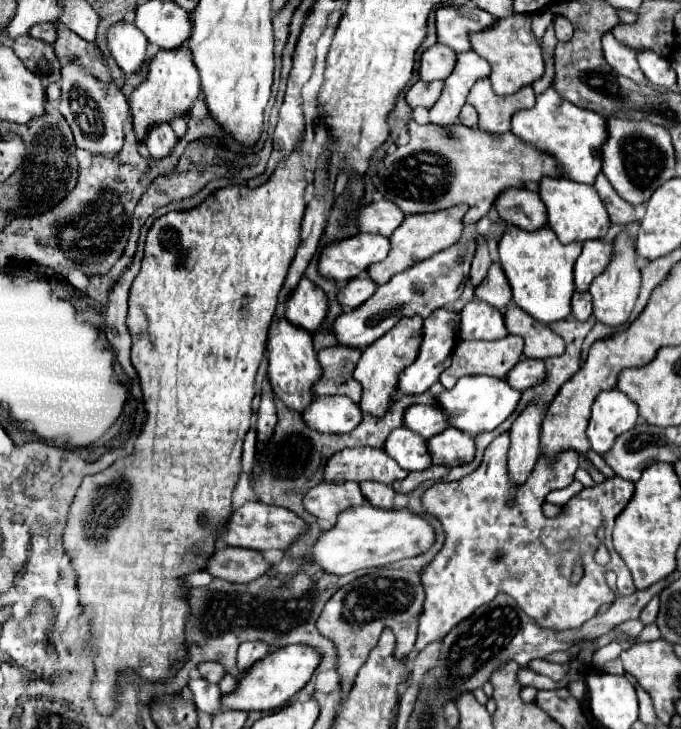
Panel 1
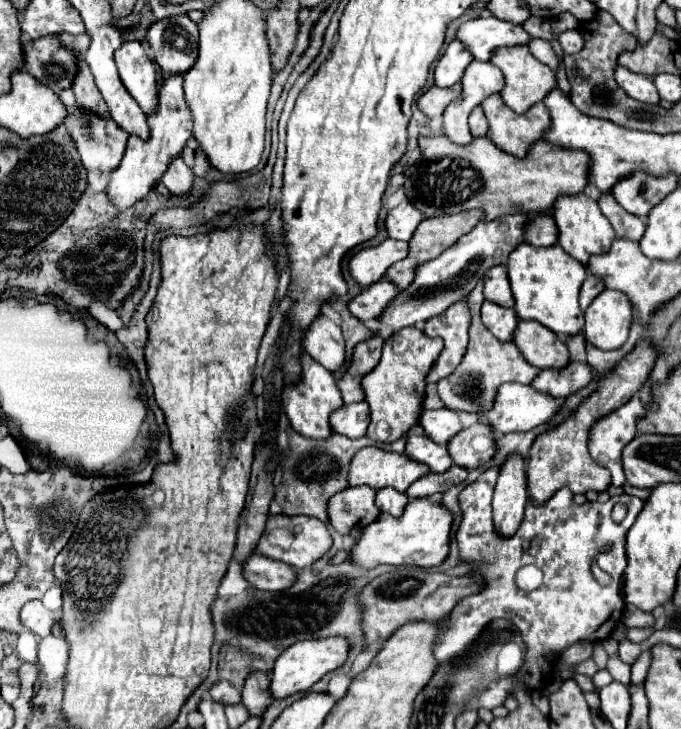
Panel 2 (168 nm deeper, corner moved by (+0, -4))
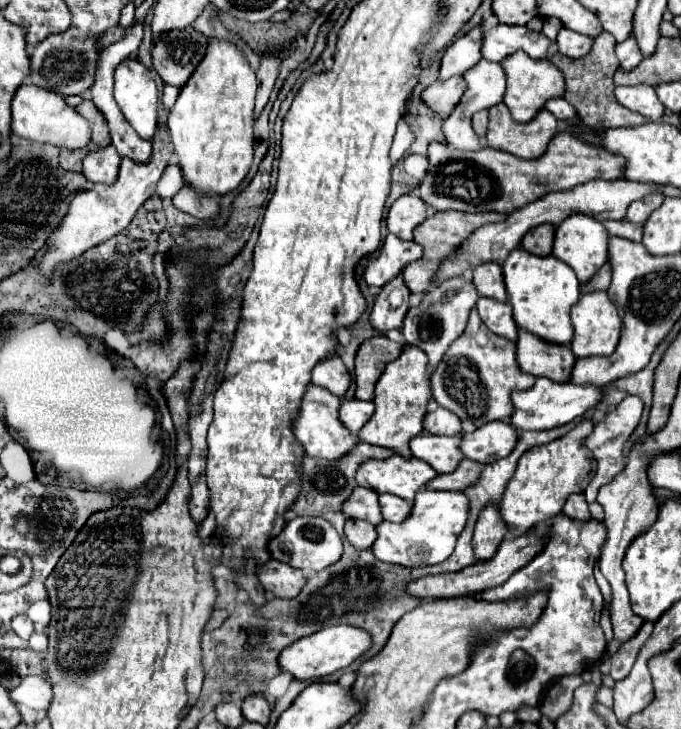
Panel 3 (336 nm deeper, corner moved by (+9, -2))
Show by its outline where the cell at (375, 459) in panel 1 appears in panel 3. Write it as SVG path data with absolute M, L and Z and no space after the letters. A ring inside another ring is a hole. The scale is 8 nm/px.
M393 454L385 460L365 460L355 472L355 480L363 488L375 492L397 494L403 500L413 502L415 492L423 488L437 472L423 460L403 458Z

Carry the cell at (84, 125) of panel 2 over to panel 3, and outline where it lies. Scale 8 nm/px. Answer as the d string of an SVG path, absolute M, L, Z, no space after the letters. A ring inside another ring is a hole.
M109 144L105 148L89 152L83 158L81 164L83 164L83 174L87 176L89 182L107 182L107 184L111 184L117 178L119 162L121 162L119 152L115 150L113 144Z

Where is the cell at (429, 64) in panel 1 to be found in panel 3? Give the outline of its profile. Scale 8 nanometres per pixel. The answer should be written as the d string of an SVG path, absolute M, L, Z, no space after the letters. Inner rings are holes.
M473 28L461 38L457 38L443 54L439 64L439 76L437 80L447 80L455 74L463 74L471 66L475 66L481 60L479 54L479 34L481 28Z

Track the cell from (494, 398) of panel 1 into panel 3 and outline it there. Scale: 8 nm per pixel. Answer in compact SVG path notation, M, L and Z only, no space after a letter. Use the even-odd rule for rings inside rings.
M537 378L537 382L527 390L513 390L511 402L513 402L513 414L511 414L511 426L515 430L549 430L555 426L563 426L571 422L573 418L581 416L587 408L595 406L601 400L601 390L597 386L577 386L577 384L559 384L551 382L549 378Z

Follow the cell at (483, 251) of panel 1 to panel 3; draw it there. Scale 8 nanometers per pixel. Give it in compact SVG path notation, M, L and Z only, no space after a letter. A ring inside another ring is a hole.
M473 308L465 332L449 346L443 362L433 372L431 390L439 406L449 408L461 420L483 426L491 420L507 420L511 416L511 390L531 388L533 382L535 376L523 372L515 362L515 344L493 334Z

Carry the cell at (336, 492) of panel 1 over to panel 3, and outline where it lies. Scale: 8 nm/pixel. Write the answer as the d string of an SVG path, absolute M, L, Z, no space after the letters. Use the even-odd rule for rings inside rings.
M357 486L351 492L351 496L343 502L341 510L343 510L345 518L359 518L359 520L367 520L371 524L379 524L383 518L381 518L377 498L379 498L379 494L375 494L375 490Z

